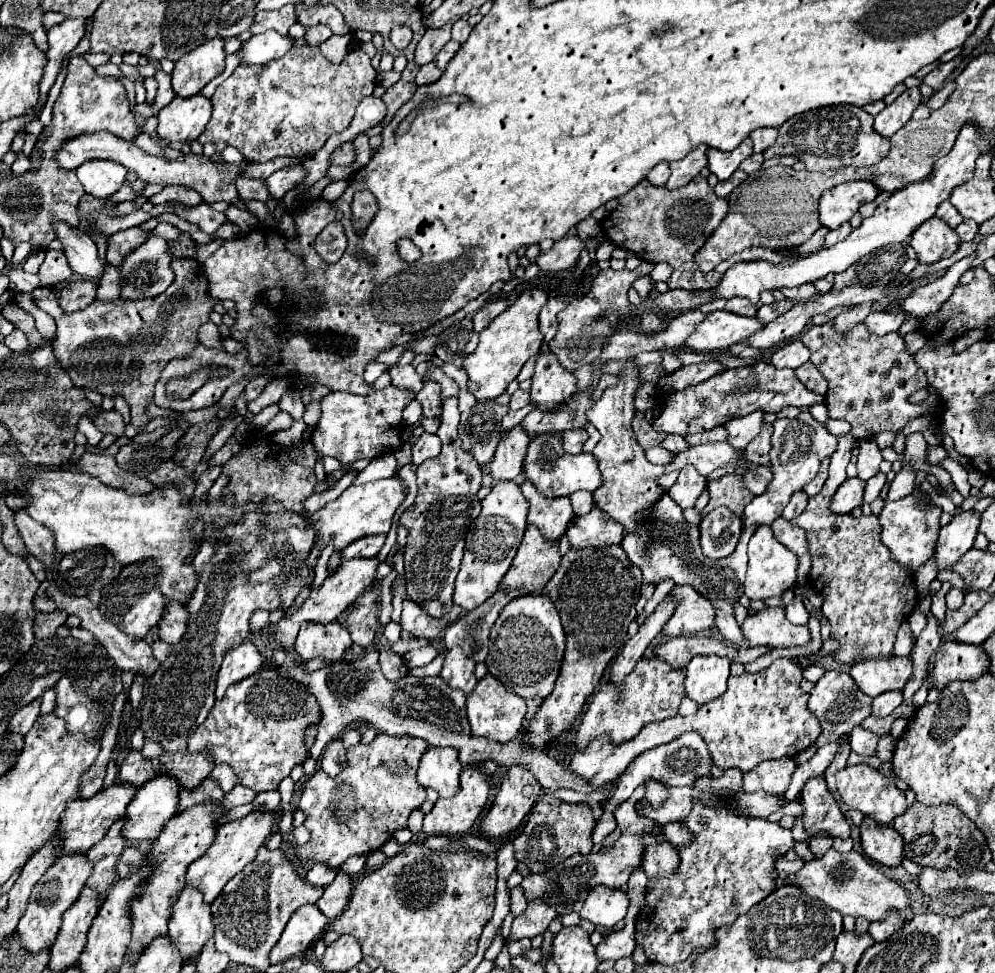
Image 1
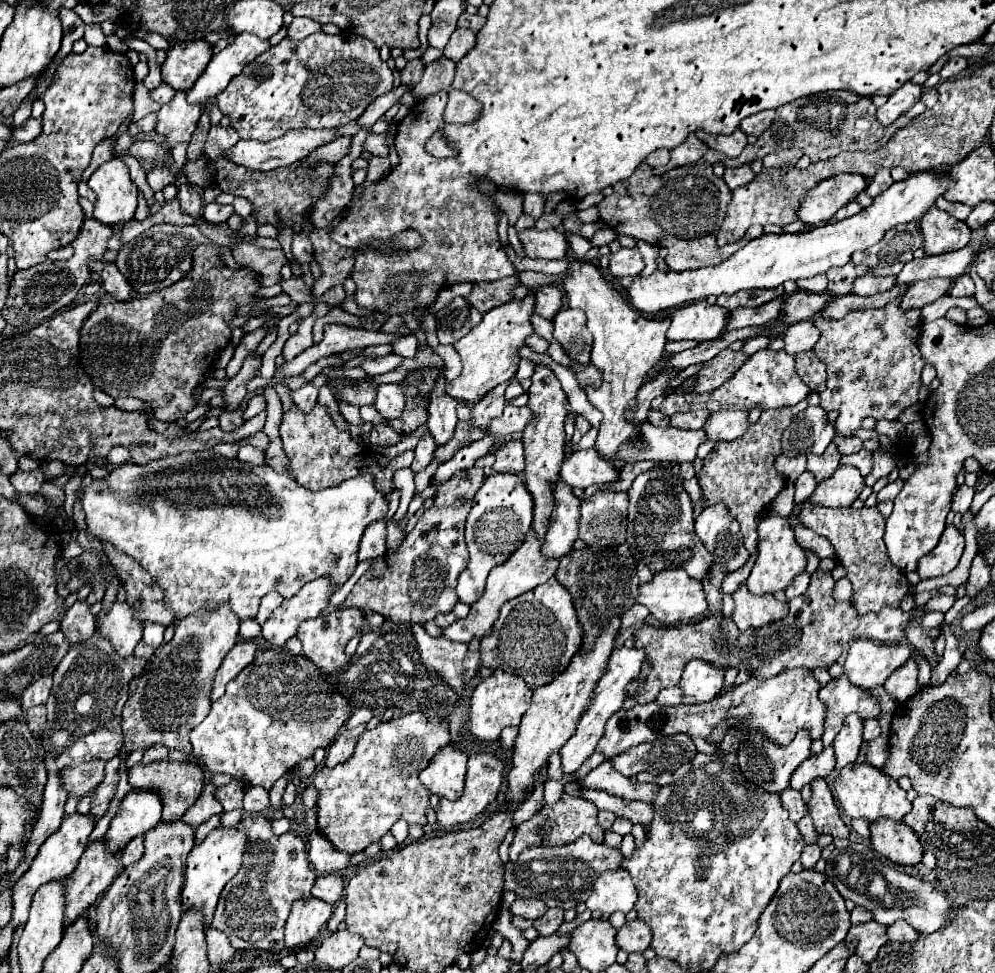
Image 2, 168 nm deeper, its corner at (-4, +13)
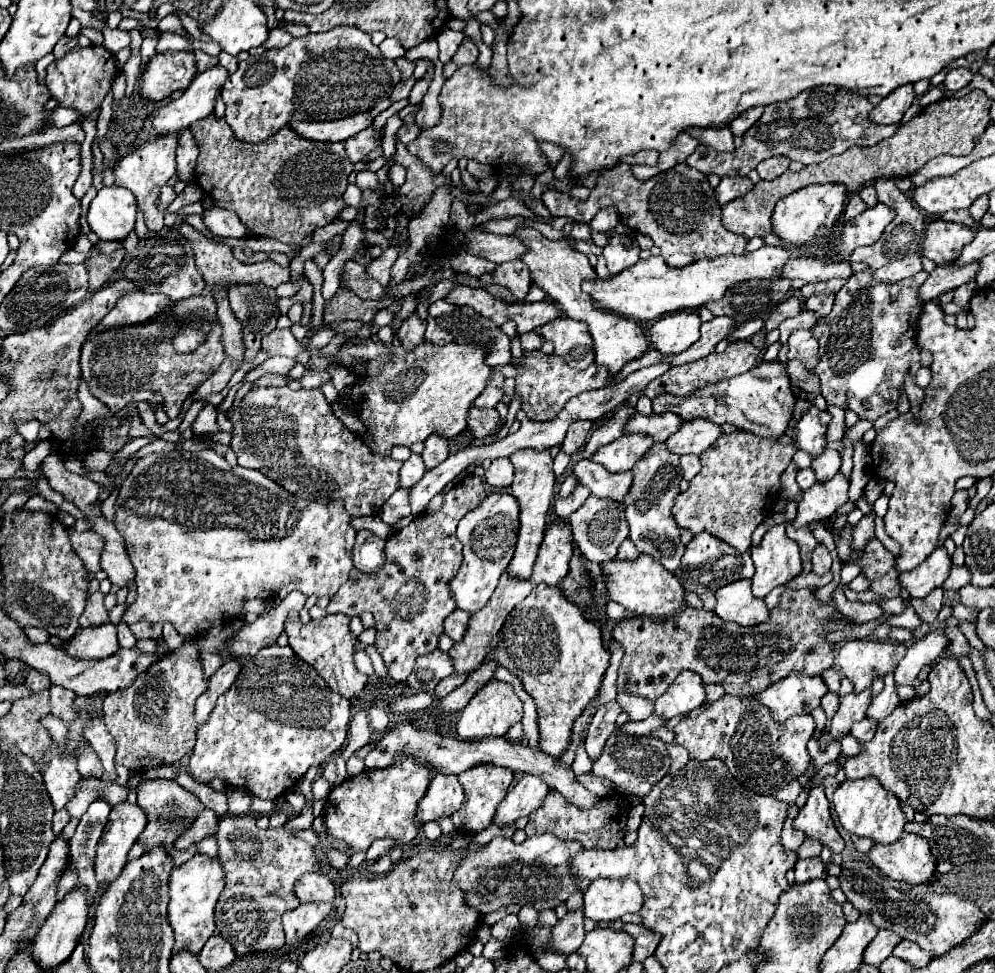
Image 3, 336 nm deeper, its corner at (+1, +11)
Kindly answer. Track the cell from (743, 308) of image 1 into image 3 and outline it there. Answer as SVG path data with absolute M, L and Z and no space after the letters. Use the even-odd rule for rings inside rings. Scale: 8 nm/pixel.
M745 280L745 284L735 284L717 302L707 302L707 310L713 316L729 316L733 320L747 322L761 318L765 320L769 312L781 300L787 298L791 290L791 280Z

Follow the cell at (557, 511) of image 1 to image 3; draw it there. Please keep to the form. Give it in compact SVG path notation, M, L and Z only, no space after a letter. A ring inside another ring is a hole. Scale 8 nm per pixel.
M555 520L547 530L543 544L539 548L539 556L535 560L533 584L547 584L547 586L559 586L559 582L569 572L569 560L573 554L571 546L573 534L571 526L565 520Z

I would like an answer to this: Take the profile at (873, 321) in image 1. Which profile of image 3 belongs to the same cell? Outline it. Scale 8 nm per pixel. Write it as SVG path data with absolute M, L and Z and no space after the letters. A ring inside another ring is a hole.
M973 262L973 264L963 264L963 266L937 266L929 278L925 280L925 284L921 286L921 300L923 302L929 302L929 300L935 300L939 298L943 292L947 290L955 290L971 280L975 280L977 276L977 268L979 268L979 262Z

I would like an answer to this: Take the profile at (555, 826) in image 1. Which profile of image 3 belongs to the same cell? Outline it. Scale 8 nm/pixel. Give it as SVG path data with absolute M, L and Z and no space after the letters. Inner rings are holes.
M549 790L545 800L541 802L541 806L529 814L529 824L525 826L525 834L535 836L535 834L551 832L551 834L559 836L561 840L577 840L577 842L581 842L583 848L615 848L617 842L621 840L621 826L626 826L629 808L631 808L629 798L617 792L599 798L593 808L583 810L583 808L577 808L575 804L569 804L559 792ZM619 806L622 811L625 809L623 820L621 820Z

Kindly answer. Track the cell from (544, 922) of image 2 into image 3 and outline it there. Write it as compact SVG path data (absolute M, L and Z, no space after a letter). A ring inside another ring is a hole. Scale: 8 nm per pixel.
M523 906L521 912L517 914L519 922L523 926L523 930L533 930L537 926L537 918L539 918L539 910L535 910L533 906Z

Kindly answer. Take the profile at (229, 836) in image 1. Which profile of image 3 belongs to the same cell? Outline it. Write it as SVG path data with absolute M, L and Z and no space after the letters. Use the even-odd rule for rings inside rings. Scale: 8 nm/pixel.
M195 854L189 862L185 862L181 868L173 868L169 876L169 924L175 934L175 946L173 956L181 950L187 950L191 954L199 954L205 942L213 936L215 922L213 922L213 910L217 904L217 898L225 886L223 870L217 858L207 858L201 854Z

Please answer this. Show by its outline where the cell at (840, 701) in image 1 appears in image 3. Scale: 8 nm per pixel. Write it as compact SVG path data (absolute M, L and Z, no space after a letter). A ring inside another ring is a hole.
M829 692L829 694L823 696L823 700L821 700L821 708L825 710L825 714L827 714L829 720L835 716L835 712L837 712L837 704L839 704L839 696L837 696L837 694Z

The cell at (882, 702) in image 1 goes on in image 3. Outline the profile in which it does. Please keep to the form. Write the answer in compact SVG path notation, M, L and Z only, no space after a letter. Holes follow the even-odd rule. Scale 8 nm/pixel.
M941 630L929 632L923 640L917 640L915 644L911 644L905 652L905 658L895 668L895 682L897 684L911 684L917 678L919 670L925 664L929 664L931 660L935 660L949 644L951 644L949 636Z

